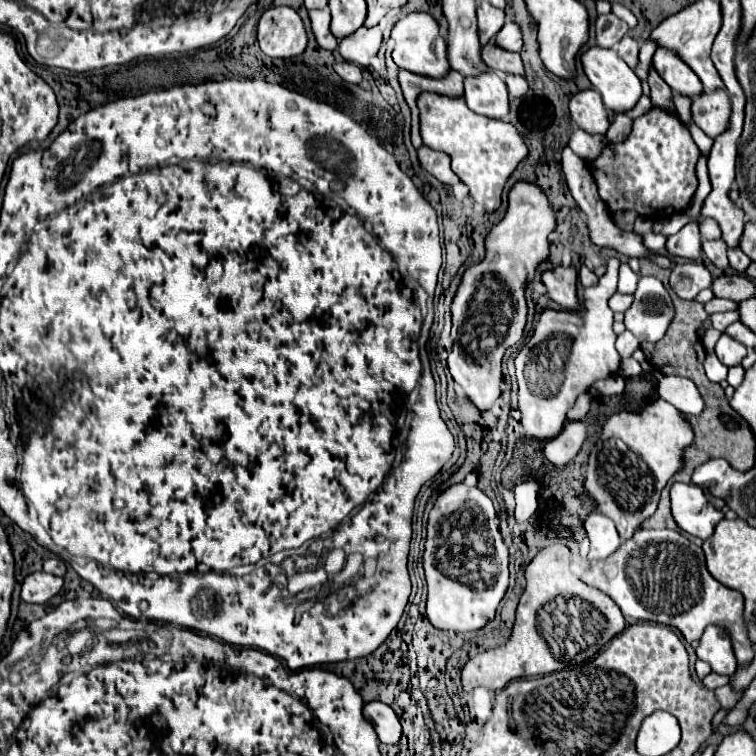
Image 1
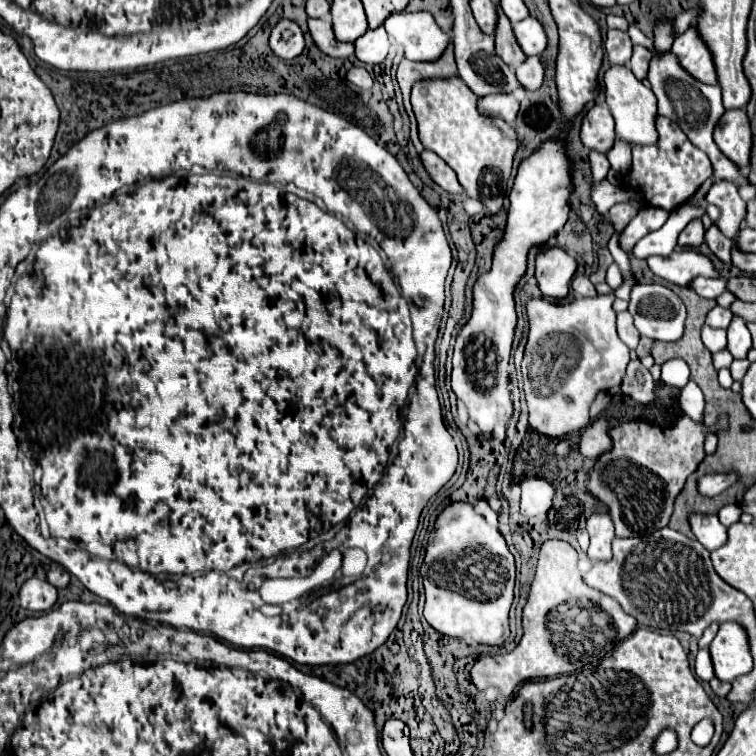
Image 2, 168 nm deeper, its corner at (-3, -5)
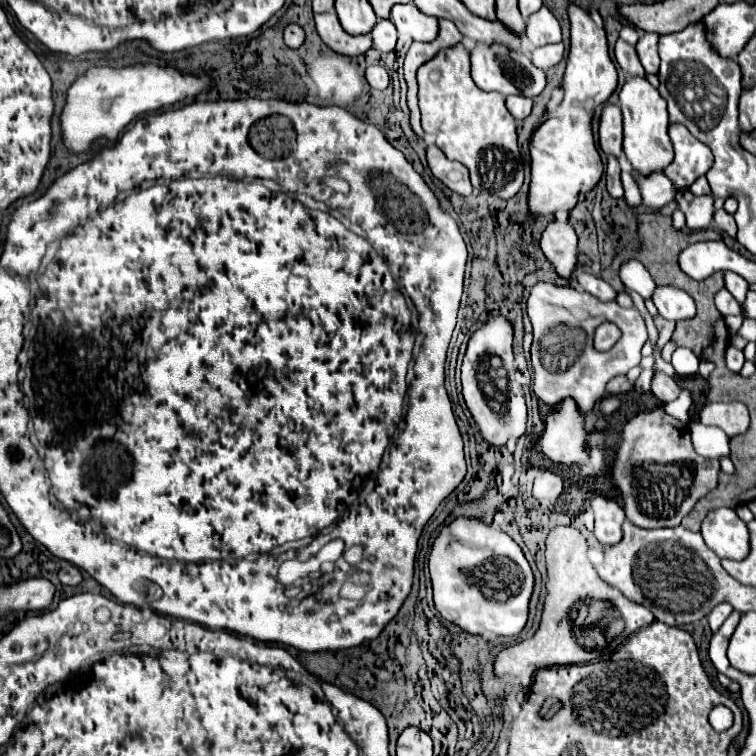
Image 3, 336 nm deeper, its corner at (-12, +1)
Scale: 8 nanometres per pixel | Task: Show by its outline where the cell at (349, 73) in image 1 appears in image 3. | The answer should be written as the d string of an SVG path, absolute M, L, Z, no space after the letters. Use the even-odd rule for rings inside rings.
M374 65L374 67L368 67L366 69L366 81L370 83L372 89L386 89L390 77L388 77L388 73L386 73L384 67Z

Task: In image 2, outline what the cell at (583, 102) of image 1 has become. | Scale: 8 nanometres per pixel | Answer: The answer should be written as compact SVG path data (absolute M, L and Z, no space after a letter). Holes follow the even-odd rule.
M595 105L583 117L581 123L581 141L587 149L607 153L615 143L615 123L609 107Z

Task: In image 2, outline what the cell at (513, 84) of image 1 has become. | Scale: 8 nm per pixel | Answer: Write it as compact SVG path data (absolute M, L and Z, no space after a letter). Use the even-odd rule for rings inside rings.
M527 57L521 65L515 67L515 73L517 73L517 79L521 81L521 85L523 85L527 91L535 91L535 89L539 89L541 83L543 83L545 67L543 67L541 57Z

